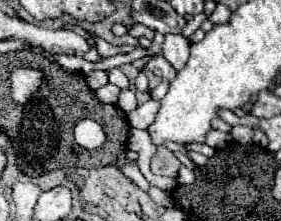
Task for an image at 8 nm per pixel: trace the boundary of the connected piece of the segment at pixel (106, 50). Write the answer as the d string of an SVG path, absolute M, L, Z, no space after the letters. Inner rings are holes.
M93 34L91 35L95 40L95 43L97 46L96 49L102 58L109 58L117 54L125 54L135 49L133 46L130 46L130 45L113 46L108 42L106 42L105 40L103 40L102 38Z

